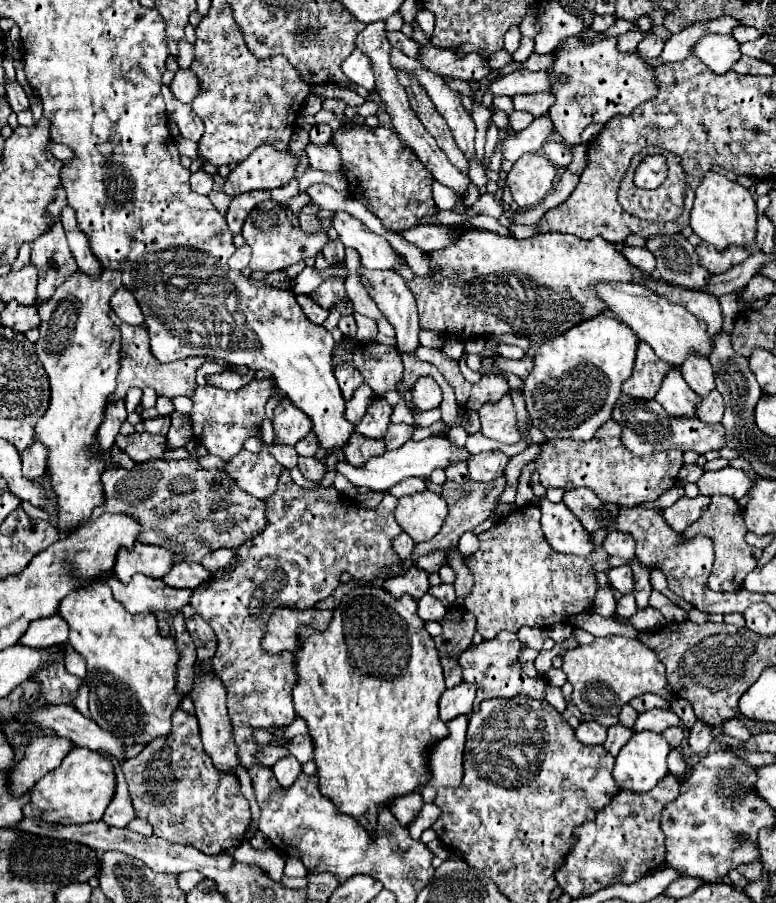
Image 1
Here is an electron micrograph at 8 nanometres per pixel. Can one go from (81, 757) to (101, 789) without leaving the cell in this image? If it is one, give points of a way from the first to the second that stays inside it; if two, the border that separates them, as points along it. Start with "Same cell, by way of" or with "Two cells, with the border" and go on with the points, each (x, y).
Same cell, by way of (98, 783)

